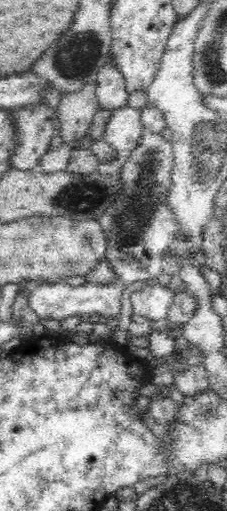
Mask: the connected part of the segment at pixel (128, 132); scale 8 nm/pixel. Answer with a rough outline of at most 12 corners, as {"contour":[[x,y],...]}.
{"contour":[[123,107],[109,120],[103,140],[135,151],[144,126],[141,110]]}

